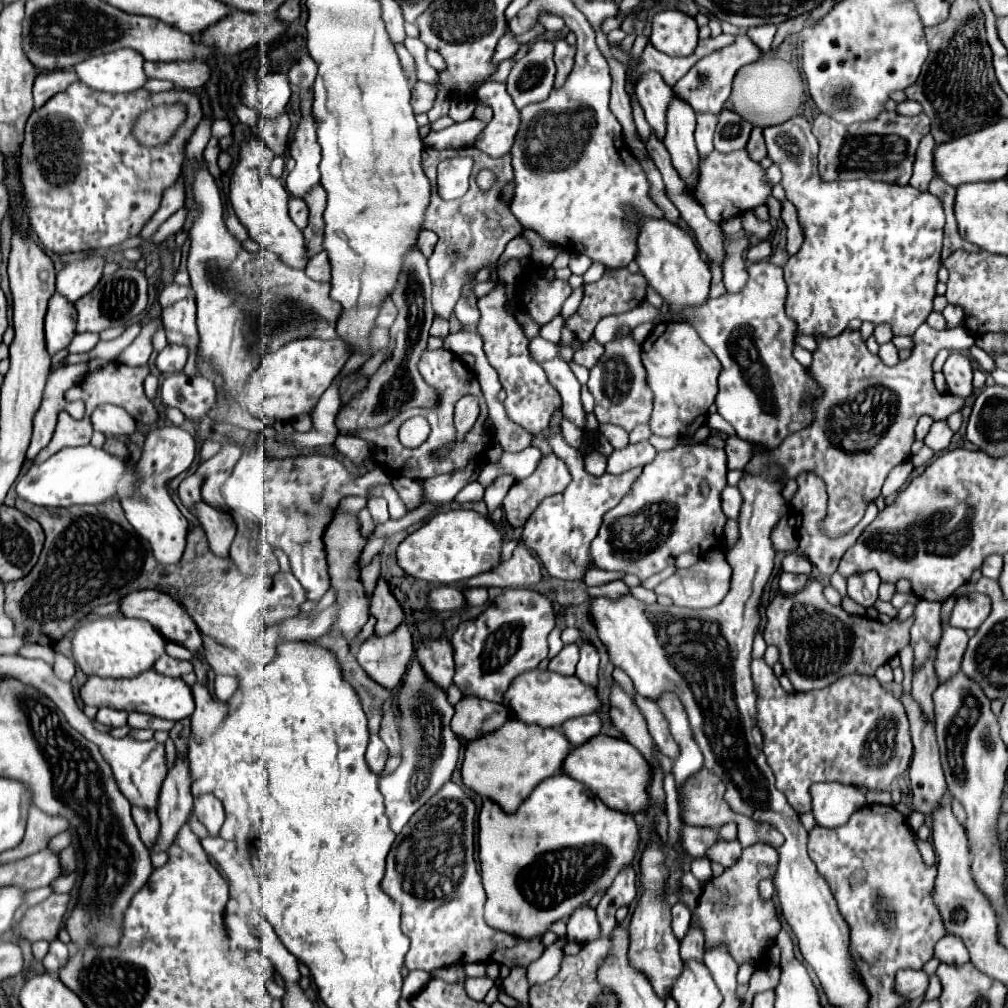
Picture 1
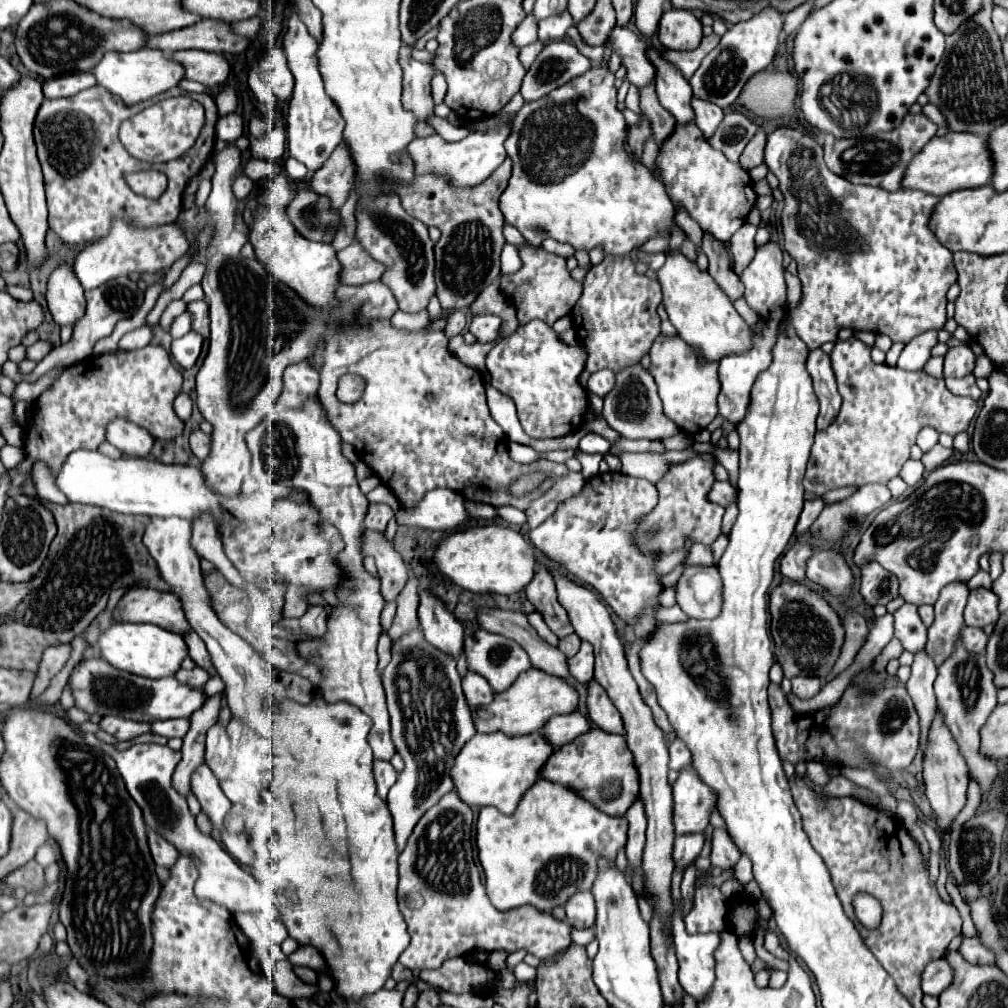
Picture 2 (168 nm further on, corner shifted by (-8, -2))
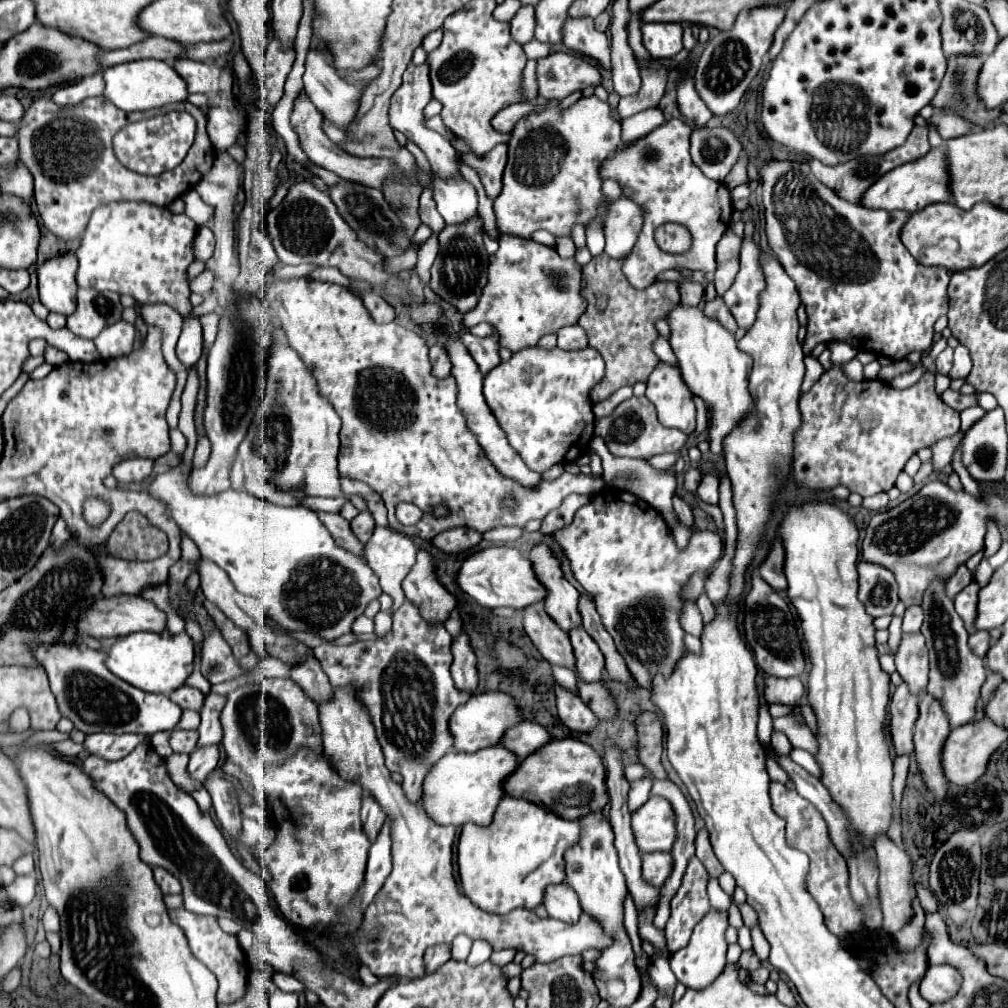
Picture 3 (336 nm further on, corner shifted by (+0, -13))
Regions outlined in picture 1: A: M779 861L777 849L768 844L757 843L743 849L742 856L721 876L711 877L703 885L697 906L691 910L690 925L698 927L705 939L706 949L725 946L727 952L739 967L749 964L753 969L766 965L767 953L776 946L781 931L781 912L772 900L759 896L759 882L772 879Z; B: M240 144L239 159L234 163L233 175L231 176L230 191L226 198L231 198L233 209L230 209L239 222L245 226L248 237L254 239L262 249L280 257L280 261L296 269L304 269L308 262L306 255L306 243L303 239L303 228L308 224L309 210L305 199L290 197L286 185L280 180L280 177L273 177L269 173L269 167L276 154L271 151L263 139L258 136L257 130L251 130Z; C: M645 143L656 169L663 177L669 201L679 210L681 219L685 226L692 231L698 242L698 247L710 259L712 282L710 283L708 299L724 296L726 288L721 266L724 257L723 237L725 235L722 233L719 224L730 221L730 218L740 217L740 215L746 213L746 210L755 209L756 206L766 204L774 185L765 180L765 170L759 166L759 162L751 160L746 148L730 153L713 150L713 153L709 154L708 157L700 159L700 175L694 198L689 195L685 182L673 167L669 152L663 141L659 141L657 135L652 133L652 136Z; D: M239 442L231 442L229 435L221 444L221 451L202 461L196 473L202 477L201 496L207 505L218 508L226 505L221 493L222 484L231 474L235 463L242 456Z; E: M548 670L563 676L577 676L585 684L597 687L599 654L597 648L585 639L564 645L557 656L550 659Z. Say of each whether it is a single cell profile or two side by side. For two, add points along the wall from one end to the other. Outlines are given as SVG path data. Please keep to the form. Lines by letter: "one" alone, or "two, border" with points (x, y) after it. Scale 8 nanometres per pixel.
A: one
B: two, border (290, 197), (287, 202), (288, 215), (302, 230)
C: two, border (695, 198), (705, 214), (718, 224)
D: one
E: two, border (576, 643), (578, 647), (578, 661), (574, 674)

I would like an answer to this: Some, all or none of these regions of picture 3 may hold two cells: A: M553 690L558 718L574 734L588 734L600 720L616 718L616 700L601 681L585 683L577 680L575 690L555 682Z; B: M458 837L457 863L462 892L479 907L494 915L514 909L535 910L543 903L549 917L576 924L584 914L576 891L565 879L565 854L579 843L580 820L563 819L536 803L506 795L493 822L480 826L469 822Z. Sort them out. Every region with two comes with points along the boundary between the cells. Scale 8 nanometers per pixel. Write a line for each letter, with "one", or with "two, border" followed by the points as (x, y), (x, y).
A: two, border (574, 690), (578, 692), (582, 701), (600, 719)
B: two, border (565, 883), (560, 882), (557, 885), (550, 885), (545, 890), (543, 902)

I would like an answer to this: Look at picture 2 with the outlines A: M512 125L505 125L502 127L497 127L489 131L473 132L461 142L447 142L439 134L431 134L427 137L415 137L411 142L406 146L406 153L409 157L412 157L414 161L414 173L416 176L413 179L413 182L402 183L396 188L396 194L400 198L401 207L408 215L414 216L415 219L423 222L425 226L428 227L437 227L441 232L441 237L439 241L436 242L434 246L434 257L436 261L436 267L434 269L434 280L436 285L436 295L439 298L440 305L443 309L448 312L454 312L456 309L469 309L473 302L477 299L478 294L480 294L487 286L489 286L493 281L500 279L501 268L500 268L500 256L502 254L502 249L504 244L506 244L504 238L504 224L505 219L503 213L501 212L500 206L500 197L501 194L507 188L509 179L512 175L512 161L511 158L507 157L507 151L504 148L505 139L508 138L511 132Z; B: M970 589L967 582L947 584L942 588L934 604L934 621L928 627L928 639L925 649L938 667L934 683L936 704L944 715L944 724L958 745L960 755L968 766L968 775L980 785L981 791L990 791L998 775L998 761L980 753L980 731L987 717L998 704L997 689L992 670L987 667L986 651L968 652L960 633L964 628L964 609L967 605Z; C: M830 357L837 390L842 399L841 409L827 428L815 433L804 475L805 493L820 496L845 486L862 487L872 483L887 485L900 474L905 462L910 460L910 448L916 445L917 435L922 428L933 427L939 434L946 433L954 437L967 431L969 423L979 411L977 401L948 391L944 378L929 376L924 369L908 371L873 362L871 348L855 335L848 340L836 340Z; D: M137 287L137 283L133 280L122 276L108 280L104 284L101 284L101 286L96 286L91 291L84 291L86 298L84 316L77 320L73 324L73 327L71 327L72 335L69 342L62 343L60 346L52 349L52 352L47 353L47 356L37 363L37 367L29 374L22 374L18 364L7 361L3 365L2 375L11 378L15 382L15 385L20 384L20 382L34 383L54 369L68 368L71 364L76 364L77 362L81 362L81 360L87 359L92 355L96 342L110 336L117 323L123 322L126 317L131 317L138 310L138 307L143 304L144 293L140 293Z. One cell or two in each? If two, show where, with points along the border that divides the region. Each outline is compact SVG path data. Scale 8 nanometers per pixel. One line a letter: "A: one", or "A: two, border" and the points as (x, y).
A: two, border (506, 156), (486, 178), (472, 187), (455, 187), (434, 174), (416, 176)
B: two, border (959, 635), (954, 639), (953, 649), (938, 667)
C: one
D: one

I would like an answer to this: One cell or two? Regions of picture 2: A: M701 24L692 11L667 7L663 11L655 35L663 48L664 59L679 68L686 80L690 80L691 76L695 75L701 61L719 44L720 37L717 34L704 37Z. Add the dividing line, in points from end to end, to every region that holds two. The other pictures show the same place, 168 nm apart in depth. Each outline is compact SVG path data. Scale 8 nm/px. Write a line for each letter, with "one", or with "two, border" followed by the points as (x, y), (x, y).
A: two, border (704, 37), (692, 49), (663, 50)

